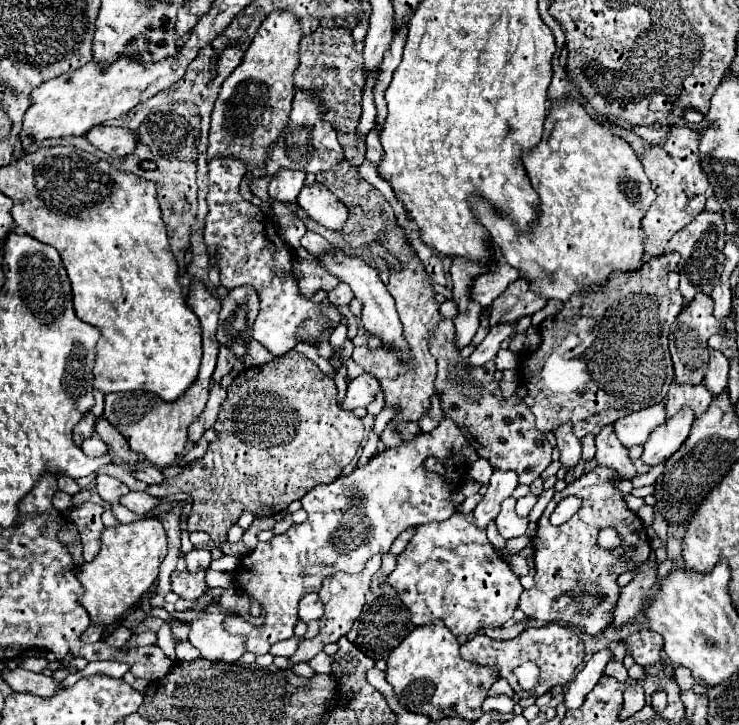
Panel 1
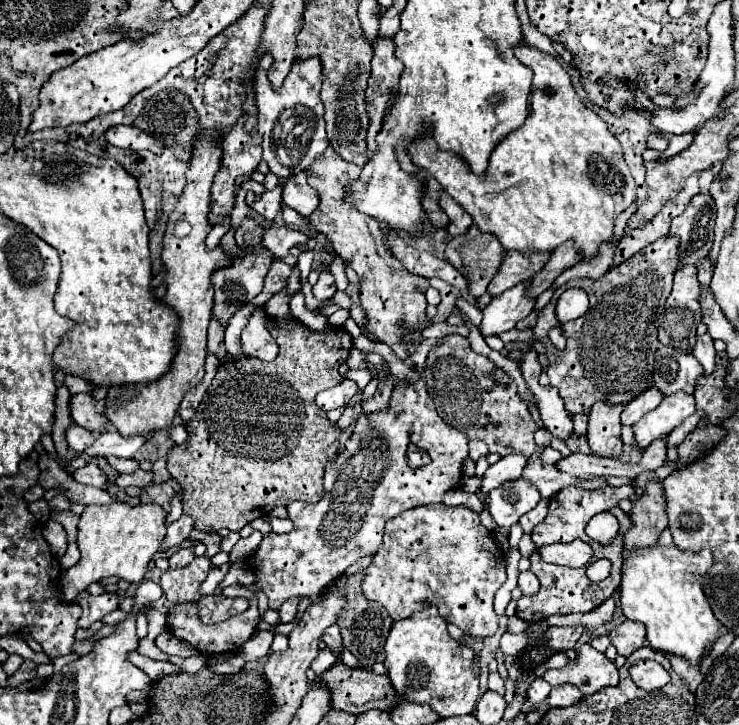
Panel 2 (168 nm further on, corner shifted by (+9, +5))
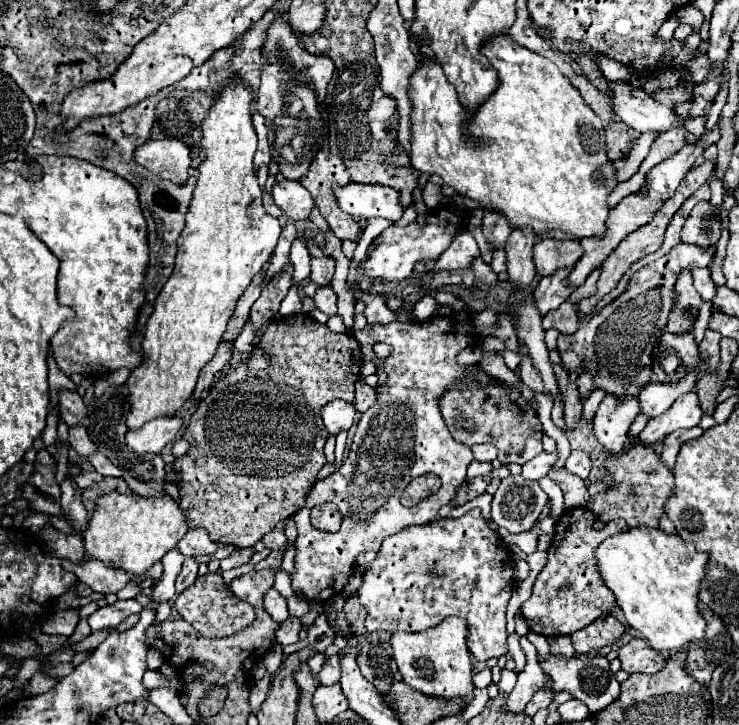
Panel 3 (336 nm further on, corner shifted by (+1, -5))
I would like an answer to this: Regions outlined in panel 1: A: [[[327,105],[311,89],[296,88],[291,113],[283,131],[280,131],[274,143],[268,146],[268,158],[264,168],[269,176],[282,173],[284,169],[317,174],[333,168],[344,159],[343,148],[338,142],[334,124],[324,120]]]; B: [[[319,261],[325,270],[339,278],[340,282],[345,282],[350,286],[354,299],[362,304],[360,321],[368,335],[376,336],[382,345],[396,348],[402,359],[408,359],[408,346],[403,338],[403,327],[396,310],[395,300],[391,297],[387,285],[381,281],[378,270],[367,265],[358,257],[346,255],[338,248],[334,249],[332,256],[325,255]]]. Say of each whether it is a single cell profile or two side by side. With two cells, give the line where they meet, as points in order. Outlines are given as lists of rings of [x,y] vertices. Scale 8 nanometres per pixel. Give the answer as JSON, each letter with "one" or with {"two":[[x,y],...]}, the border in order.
{"A":"one","B":"one"}

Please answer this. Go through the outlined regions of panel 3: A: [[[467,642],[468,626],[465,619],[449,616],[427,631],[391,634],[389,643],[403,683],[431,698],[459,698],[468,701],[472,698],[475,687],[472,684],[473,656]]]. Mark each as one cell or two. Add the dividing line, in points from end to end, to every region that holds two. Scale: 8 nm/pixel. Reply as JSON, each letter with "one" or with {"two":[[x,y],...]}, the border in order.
{"A":"one"}

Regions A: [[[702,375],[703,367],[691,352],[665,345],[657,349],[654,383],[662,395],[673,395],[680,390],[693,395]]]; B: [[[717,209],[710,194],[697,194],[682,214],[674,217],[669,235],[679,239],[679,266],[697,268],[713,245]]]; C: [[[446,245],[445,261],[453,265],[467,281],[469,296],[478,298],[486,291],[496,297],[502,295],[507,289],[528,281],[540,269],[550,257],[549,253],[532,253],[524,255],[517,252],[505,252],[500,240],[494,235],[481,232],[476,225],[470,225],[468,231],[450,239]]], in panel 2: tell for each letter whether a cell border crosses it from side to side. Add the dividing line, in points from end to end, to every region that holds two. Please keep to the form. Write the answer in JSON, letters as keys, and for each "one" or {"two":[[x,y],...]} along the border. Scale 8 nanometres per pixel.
{"A":"one","B":"one","C":{"two":[[505,252],[489,280],[486,287],[487,290]]}}

